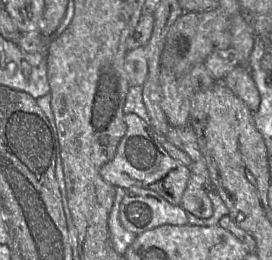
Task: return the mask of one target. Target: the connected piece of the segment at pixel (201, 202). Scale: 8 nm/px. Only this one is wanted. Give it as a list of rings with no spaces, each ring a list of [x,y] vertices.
[[[191,173],[180,206],[197,218],[210,218],[213,215],[213,207],[208,196],[209,190],[211,189],[207,187],[207,180]]]

